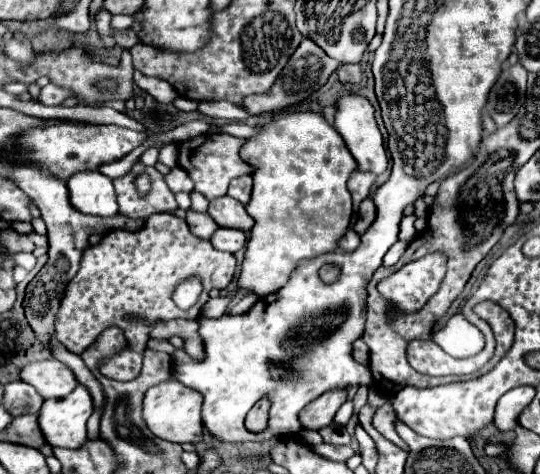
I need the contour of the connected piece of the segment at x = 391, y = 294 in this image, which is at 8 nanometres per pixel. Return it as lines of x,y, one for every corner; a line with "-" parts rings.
430,253
385,277
377,289
385,299
393,301
397,311
419,311
425,301
433,297
435,291
439,291
446,271
447,255

